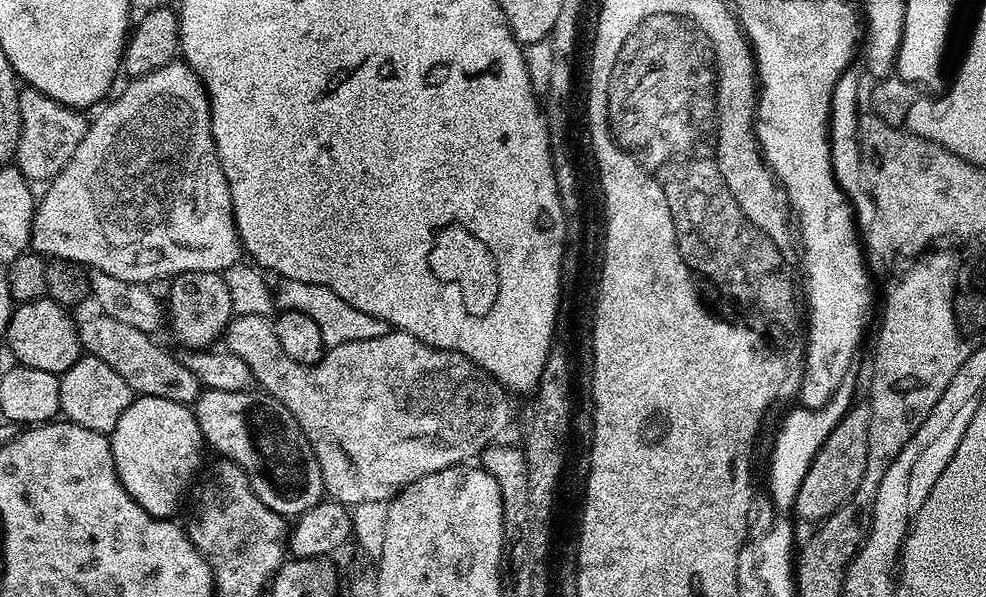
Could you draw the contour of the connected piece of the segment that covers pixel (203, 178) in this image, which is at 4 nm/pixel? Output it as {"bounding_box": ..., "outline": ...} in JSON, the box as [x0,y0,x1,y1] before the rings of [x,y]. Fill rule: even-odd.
{"bounding_box":[31,62,242,285],"outline":[[[173,62],[145,76],[137,76],[129,84],[132,85],[117,100],[109,99],[99,109],[101,112],[97,114],[96,120],[94,116],[89,123],[82,142],[78,142],[78,150],[74,150],[72,160],[66,162],[64,169],[45,187],[48,189],[45,190],[44,196],[42,192],[39,197],[32,223],[31,251],[48,258],[57,256],[73,260],[89,270],[105,272],[114,278],[122,278],[126,282],[135,284],[151,285],[152,280],[160,280],[163,276],[175,278],[184,272],[222,274],[241,259],[242,245],[236,229],[236,219],[232,213],[230,186],[226,182],[226,174],[222,174],[222,166],[218,162],[218,150],[214,146],[212,137],[212,106],[208,99],[208,91],[198,78],[198,74],[194,74],[183,62]]]}

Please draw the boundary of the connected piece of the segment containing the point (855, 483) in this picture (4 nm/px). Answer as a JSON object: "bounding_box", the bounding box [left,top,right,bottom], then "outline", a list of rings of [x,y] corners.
{"bounding_box":[794,400,872,524],"outline":[[[866,400],[855,401],[841,418],[838,426],[830,432],[826,442],[819,448],[810,470],[802,480],[802,486],[794,504],[795,515],[813,524],[822,522],[833,513],[841,511],[851,497],[857,495],[864,480],[869,454],[869,428],[872,408]]]}

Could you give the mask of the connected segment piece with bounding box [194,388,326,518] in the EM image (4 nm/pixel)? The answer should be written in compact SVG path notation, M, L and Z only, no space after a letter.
M205 388L196 399L194 413L203 443L242 468L254 494L270 510L285 518L295 518L325 499L322 470L306 434L294 422L294 414L273 396L256 390L223 392Z

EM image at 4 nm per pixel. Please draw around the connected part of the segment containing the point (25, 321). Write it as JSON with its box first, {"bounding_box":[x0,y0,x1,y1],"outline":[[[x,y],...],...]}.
{"bounding_box":[6,299,82,374],"outline":[[[50,299],[16,304],[12,310],[6,343],[15,363],[25,368],[62,374],[74,366],[82,355],[77,321],[71,320],[69,309]]]}

